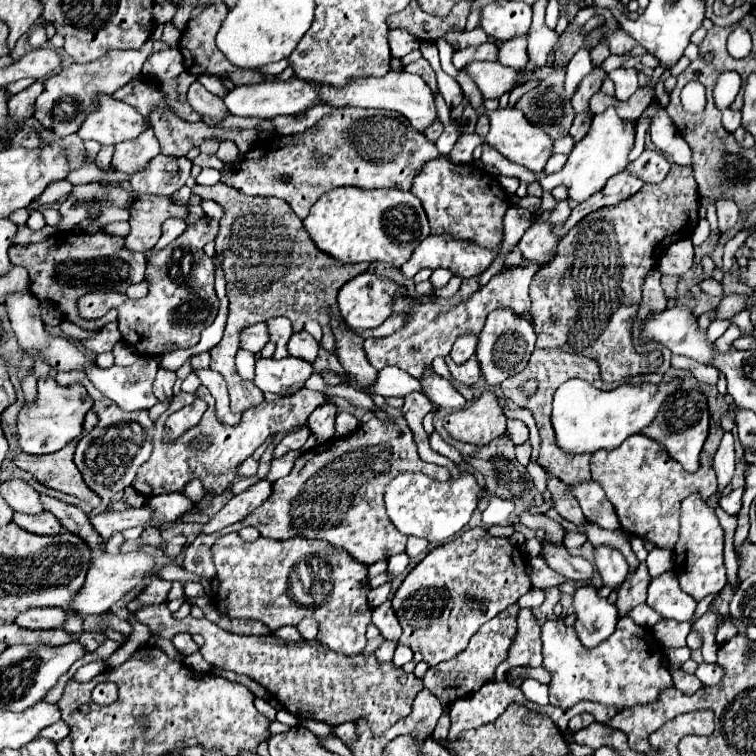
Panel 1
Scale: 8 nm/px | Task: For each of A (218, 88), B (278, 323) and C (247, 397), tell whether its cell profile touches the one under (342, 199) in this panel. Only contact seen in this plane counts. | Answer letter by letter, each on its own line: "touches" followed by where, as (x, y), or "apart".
A: apart
B: apart
C: touches (329, 253)

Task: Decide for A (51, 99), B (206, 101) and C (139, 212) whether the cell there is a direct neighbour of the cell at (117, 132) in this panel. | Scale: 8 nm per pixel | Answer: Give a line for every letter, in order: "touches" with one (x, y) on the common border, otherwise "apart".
A: touches (91, 108)
B: apart
C: apart

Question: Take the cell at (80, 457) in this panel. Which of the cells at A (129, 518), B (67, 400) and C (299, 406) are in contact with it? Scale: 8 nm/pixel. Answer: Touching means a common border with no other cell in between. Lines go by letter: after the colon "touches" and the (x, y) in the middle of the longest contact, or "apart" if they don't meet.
A: touches (99, 513)
B: touches (81, 385)
C: touches (149, 456)

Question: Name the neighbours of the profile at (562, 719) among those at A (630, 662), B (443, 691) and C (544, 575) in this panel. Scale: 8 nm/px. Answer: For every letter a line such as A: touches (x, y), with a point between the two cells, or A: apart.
A: touches (584, 701)
B: touches (468, 695)
C: apart

